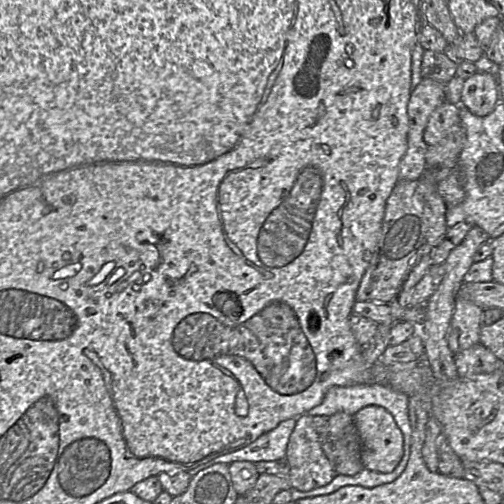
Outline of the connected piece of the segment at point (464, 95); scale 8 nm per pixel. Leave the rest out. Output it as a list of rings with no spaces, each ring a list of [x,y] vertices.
[[[476,71],[474,75],[464,80],[459,106],[464,106],[476,116],[490,114],[500,101],[500,88],[497,77]]]

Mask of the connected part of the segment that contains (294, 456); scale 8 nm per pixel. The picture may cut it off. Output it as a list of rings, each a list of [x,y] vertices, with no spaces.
[[[303,414],[296,418],[285,456],[290,466],[287,478],[291,487],[303,492],[326,486],[337,475],[321,448],[313,417]]]

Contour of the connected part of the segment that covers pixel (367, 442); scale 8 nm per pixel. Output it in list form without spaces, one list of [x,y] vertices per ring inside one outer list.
[[[370,405],[353,415],[361,441],[364,469],[392,472],[404,454],[404,438],[393,416],[381,406]]]

